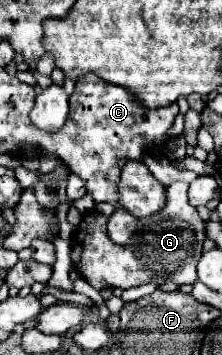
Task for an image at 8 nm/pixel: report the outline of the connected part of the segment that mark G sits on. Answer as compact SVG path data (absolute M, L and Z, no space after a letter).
M176 181L176 183L166 185L166 205L158 213L140 219L138 233L132 237L132 245L126 245L126 247L118 247L106 237L106 221L108 219L104 215L96 213L96 211L84 213L80 225L74 231L74 233L78 233L78 243L74 243L74 247L72 247L74 267L78 267L78 271L84 275L84 279L96 289L102 289L104 285L130 289L130 287L138 287L142 283L152 281L152 277L154 277L154 281L164 283L170 273L174 273L174 283L180 283L180 285L182 283L196 283L196 263L202 255L202 243L204 243L206 235L204 235L204 221L200 219L198 211L192 205L188 205L186 191L188 191L188 183L184 183L184 181Z

